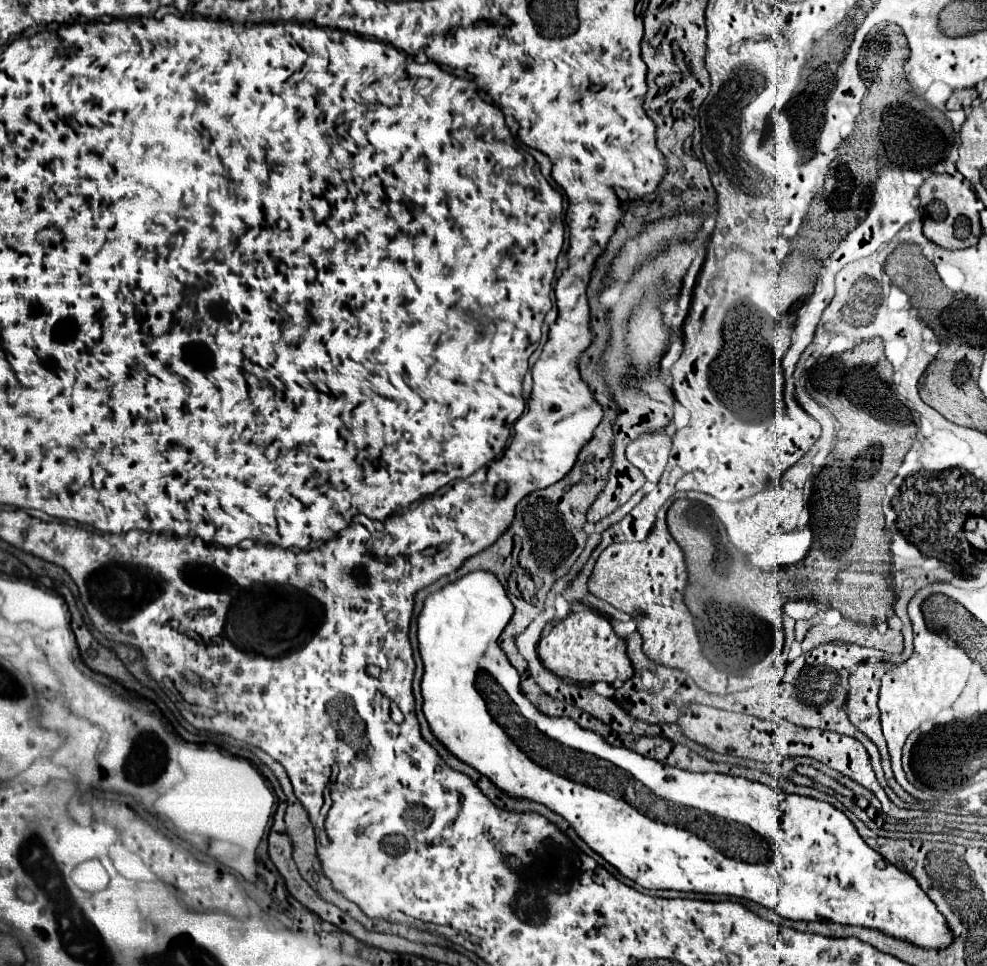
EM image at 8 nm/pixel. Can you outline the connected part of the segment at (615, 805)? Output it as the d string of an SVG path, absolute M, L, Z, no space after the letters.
M471 572L463 578L459 578L457 582L451 582L445 588L429 594L425 600L425 608L419 616L419 650L421 650L423 664L425 664L425 674L423 674L423 682L421 682L423 714L429 722L433 736L453 756L457 756L461 762L473 766L477 772L487 776L503 794L507 794L511 798L525 798L525 800L543 804L549 810L563 816L569 822L569 826L577 832L577 836L591 850L595 850L611 866L615 866L619 870L619 874L623 874L625 878L637 882L639 886L643 886L647 890L681 890L681 892L701 892L701 894L723 894L723 896L747 898L747 900L759 902L767 908L773 908L777 914L781 914L789 920L805 922L825 920L839 922L839 924L851 924L851 926L875 928L883 934L913 942L917 946L935 948L935 950L939 950L941 946L947 946L953 940L949 928L945 926L945 918L933 906L929 896L919 888L917 880L911 874L897 870L893 864L889 864L885 858L881 858L873 848L869 848L859 838L855 826L847 820L847 816L843 812L839 812L837 808L833 808L831 804L825 804L825 802L819 802L813 798L805 798L805 796L793 796L793 794L785 794L783 802L779 804L779 794L765 784L751 782L751 780L745 780L739 776L711 774L711 772L697 774L697 772L687 772L681 768L665 766L663 762L653 762L651 758L645 758L641 754L633 754L633 750L607 744L599 734L593 734L589 730L581 730L571 718L545 718L545 714L539 714L539 710L533 704L529 704L527 698L519 692L521 676L517 676L517 670L509 664L509 660L505 658L503 650L497 644L497 638L501 636L503 628L507 626L509 618L513 616L513 604L505 602L505 598L507 598L507 594L493 574Z

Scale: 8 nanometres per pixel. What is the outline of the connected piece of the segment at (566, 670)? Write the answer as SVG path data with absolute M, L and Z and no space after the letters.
M591 610L575 612L565 620L557 622L553 630L541 638L537 646L537 654L541 664L551 674L555 674L557 678L567 678L571 682L613 684L615 680L625 682L635 674L631 660L627 656L625 640L613 632L613 626L605 616L599 616Z

